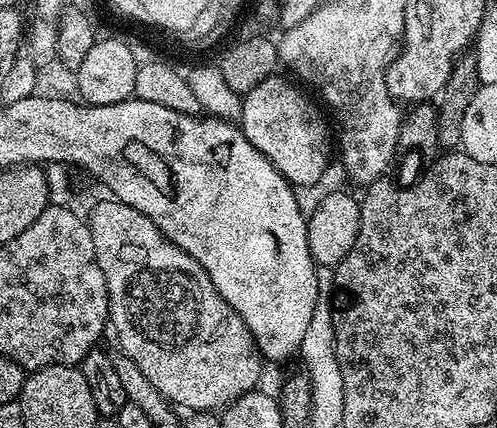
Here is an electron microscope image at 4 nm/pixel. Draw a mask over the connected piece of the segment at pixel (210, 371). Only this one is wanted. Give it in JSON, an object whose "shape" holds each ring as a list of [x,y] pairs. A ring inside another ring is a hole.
{"shape":[[[115,199],[107,200],[100,201],[93,207],[92,217],[89,216],[87,222],[90,227],[90,235],[94,239],[94,251],[98,259],[98,267],[102,267],[102,275],[106,275],[108,315],[111,328],[113,330],[116,328],[116,337],[120,340],[119,352],[125,353],[138,365],[139,370],[142,371],[143,375],[146,375],[146,378],[165,399],[181,410],[184,408],[184,411],[220,411],[231,405],[233,401],[238,400],[244,393],[255,390],[258,385],[256,380],[260,377],[260,365],[262,366],[262,358],[259,349],[256,347],[256,339],[238,315],[238,311],[234,311],[234,307],[230,307],[230,303],[226,303],[226,299],[222,299],[222,295],[218,295],[214,283],[210,283],[210,275],[206,275],[206,271],[193,257],[186,255],[186,251],[182,251],[169,237],[164,237],[160,228],[146,215],[142,215],[142,211],[134,211],[134,207]]]}

